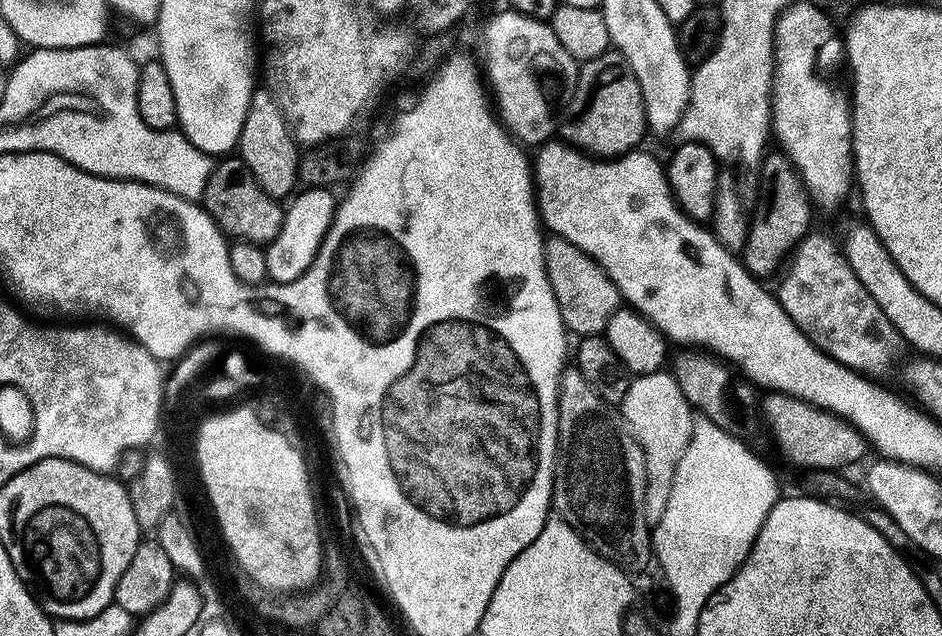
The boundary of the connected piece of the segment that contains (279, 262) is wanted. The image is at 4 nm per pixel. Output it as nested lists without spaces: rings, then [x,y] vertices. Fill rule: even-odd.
[[[305,187],[300,191],[291,197],[292,205],[284,208],[282,230],[278,230],[278,234],[266,248],[268,280],[274,284],[294,282],[308,269],[310,262],[314,262],[316,251],[336,213],[337,197],[332,197],[327,187]]]

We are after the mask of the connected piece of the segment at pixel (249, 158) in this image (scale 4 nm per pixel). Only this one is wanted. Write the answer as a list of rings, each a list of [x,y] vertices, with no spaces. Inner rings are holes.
[[[264,90],[253,92],[252,109],[246,114],[244,133],[240,135],[238,152],[244,165],[252,171],[258,186],[262,186],[267,196],[280,198],[282,186],[291,186],[286,190],[294,190],[297,187],[298,155],[296,156],[296,151],[298,151],[298,145],[292,130],[285,122],[280,109],[274,106],[271,95]]]

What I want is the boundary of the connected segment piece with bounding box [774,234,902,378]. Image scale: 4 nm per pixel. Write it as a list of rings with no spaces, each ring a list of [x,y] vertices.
[[[815,234],[805,236],[792,251],[779,280],[780,289],[775,289],[774,295],[782,310],[830,358],[867,378],[880,378],[892,360],[899,358],[902,341],[898,330],[882,314],[878,302],[866,294],[866,286],[850,270],[837,241]]]

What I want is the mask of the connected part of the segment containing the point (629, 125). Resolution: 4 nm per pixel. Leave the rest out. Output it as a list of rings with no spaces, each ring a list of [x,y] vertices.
[[[605,54],[593,60],[585,60],[579,65],[572,103],[568,105],[566,115],[558,125],[558,136],[563,143],[578,148],[593,158],[615,158],[639,149],[643,145],[640,143],[644,140],[644,134],[649,131],[638,79],[624,59],[611,60],[610,57],[611,55]]]

